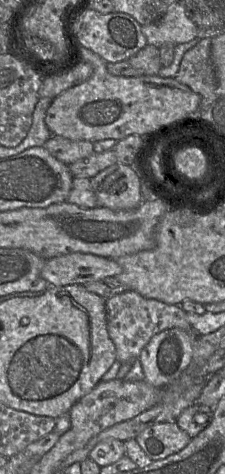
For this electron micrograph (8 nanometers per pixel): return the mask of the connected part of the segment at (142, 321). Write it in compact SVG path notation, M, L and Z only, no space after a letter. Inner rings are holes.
M126 290L124 292L121 292L119 294L116 294L108 299L106 299L106 321L107 321L107 331L109 333L110 338L112 339L115 348L116 348L116 360L119 361L121 364L122 363L133 363L135 360L139 359L140 353L142 351L142 349L146 346L146 344L149 342L149 340L157 333L164 331L166 329L171 329L171 328L180 328L180 329L184 329L187 330L189 332L191 332L193 334L194 337L198 336L196 333L194 333L190 322L187 319L187 315L186 315L186 311L183 310L179 305L175 305L175 304L167 304L164 303L162 301L156 300L156 299L150 299L150 298L146 298L142 295L140 295L139 293L137 293L136 291L132 291L132 290Z

